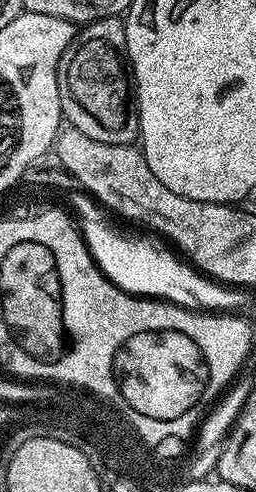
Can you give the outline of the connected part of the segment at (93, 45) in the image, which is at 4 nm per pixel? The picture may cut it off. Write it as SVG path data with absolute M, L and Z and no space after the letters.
M120 16L88 22L63 51L57 68L62 118L87 139L133 145L141 136L133 71L127 55L125 22Z

